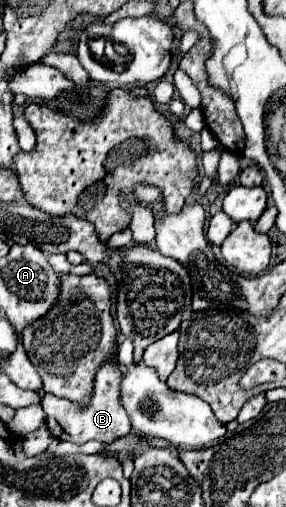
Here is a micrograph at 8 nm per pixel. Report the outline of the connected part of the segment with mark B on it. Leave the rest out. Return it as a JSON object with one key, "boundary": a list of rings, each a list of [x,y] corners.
{"boundary":[[[114,360],[100,366],[100,370],[96,374],[94,396],[90,398],[88,404],[74,404],[70,400],[50,396],[50,394],[46,394],[40,404],[46,412],[46,424],[58,440],[66,440],[66,442],[74,442],[74,444],[84,444],[88,440],[112,442],[112,440],[118,440],[120,436],[130,434],[130,430],[132,430],[128,414],[124,412],[124,406],[120,404],[120,370]]]}

